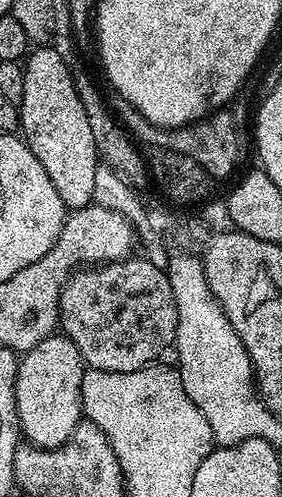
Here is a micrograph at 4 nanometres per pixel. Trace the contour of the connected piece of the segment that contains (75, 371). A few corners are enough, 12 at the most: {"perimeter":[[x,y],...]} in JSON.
{"perimeter":[[66,335],[19,357],[23,439],[57,448],[82,422],[86,363]]}

